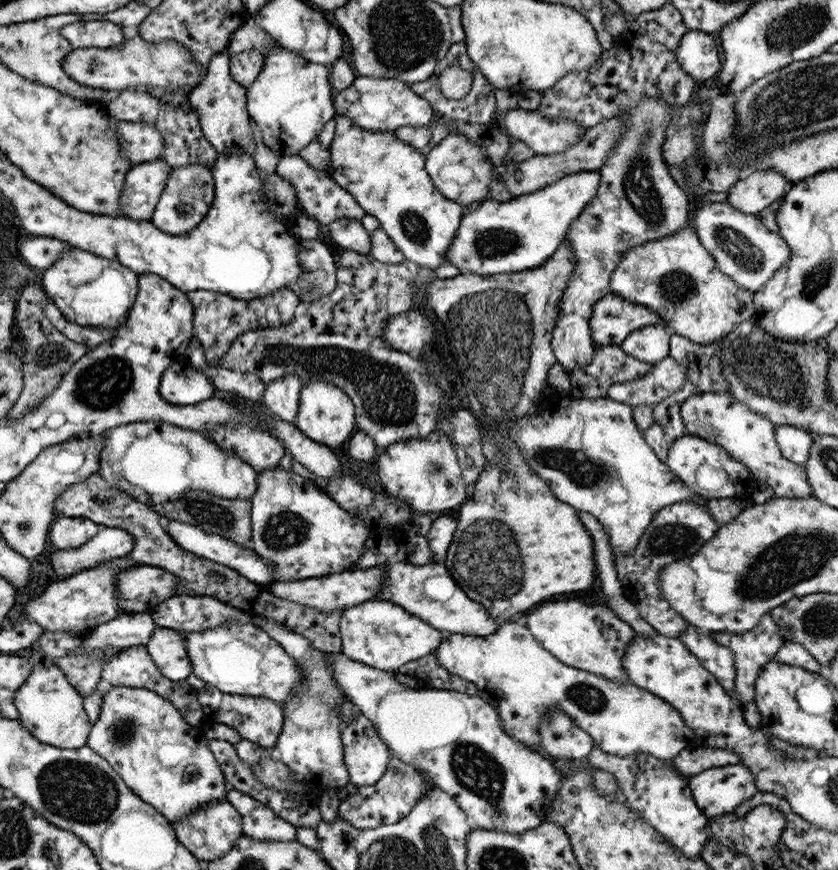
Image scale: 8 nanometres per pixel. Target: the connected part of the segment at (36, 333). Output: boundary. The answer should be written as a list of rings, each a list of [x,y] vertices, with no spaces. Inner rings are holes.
[[[35,286],[21,288],[16,296],[14,323],[20,330],[19,337],[22,340],[22,348],[25,350],[22,363],[22,392],[13,403],[11,410],[5,416],[8,420],[20,418],[25,412],[30,412],[37,403],[41,403],[42,398],[50,394],[59,384],[65,372],[89,351],[85,343],[76,343],[65,338],[52,324],[45,318],[43,307],[44,290]]]

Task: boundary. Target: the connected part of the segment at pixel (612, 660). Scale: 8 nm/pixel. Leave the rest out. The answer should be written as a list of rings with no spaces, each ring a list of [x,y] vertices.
[[[559,598],[557,602],[543,602],[541,606],[527,610],[524,616],[524,628],[559,662],[617,683],[629,682],[621,666],[621,656],[635,634],[632,628],[619,620],[609,608],[582,603],[576,599]]]

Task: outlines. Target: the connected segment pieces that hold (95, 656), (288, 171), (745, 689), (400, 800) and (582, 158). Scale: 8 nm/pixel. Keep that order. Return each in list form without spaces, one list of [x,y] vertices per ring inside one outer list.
[[[149,610],[143,613],[127,612],[121,613],[117,617],[98,624],[93,628],[92,632],[83,639],[81,646],[79,646],[79,652],[75,652],[73,656],[61,656],[61,658],[53,658],[55,665],[61,669],[67,682],[81,694],[81,696],[87,696],[95,690],[97,682],[100,682],[101,665],[103,661],[107,661],[109,657],[113,656],[113,653],[117,653],[119,649],[123,649],[129,645],[144,645],[153,630],[156,628]]]
[[[285,156],[278,159],[276,172],[277,175],[289,181],[291,187],[295,189],[295,197],[297,197],[297,203],[299,203],[301,212],[315,219],[322,227],[341,217],[349,217],[349,219],[360,221],[364,215],[361,205],[353,199],[353,195],[347,192],[347,189],[339,187],[327,171],[324,169],[313,169],[299,156]]]
[[[768,614],[763,615],[757,625],[755,625],[751,630],[745,633],[739,634],[721,634],[719,632],[707,632],[707,636],[710,640],[717,643],[718,645],[728,648],[733,655],[734,665],[735,665],[735,680],[733,682],[733,689],[735,692],[731,692],[729,697],[743,707],[747,701],[751,701],[754,697],[754,682],[755,678],[759,676],[759,669],[761,666],[765,666],[765,662],[769,662],[774,658],[774,654],[777,649],[783,644],[784,639],[780,636],[778,632],[779,626],[773,622],[773,618]]]
[[[389,756],[387,768],[383,776],[371,786],[349,786],[339,788],[339,806],[337,806],[337,819],[345,819],[353,827],[361,830],[377,828],[381,825],[395,824],[405,818],[407,813],[415,806],[431,786],[419,774],[415,767]]]
[[[620,117],[607,119],[595,126],[591,126],[581,135],[581,141],[568,146],[562,152],[554,154],[534,155],[521,162],[513,163],[505,167],[505,171],[499,175],[499,181],[503,184],[505,190],[511,193],[511,198],[517,198],[521,194],[531,194],[549,184],[553,184],[555,180],[559,180],[562,176],[583,170],[597,171],[599,167],[605,163],[608,153],[615,145],[615,139],[619,139],[623,135],[627,127],[627,122],[623,122]]]

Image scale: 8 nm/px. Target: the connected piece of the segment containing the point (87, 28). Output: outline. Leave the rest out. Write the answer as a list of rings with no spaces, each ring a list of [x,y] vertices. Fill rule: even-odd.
[[[100,19],[76,21],[63,26],[60,32],[75,49],[117,47],[124,39],[119,25]]]

